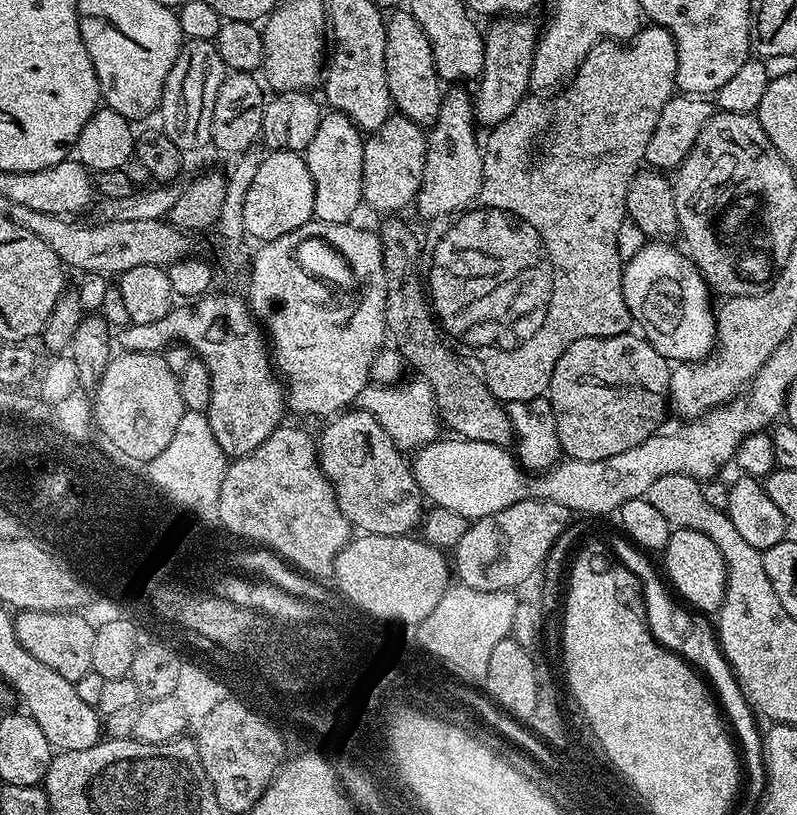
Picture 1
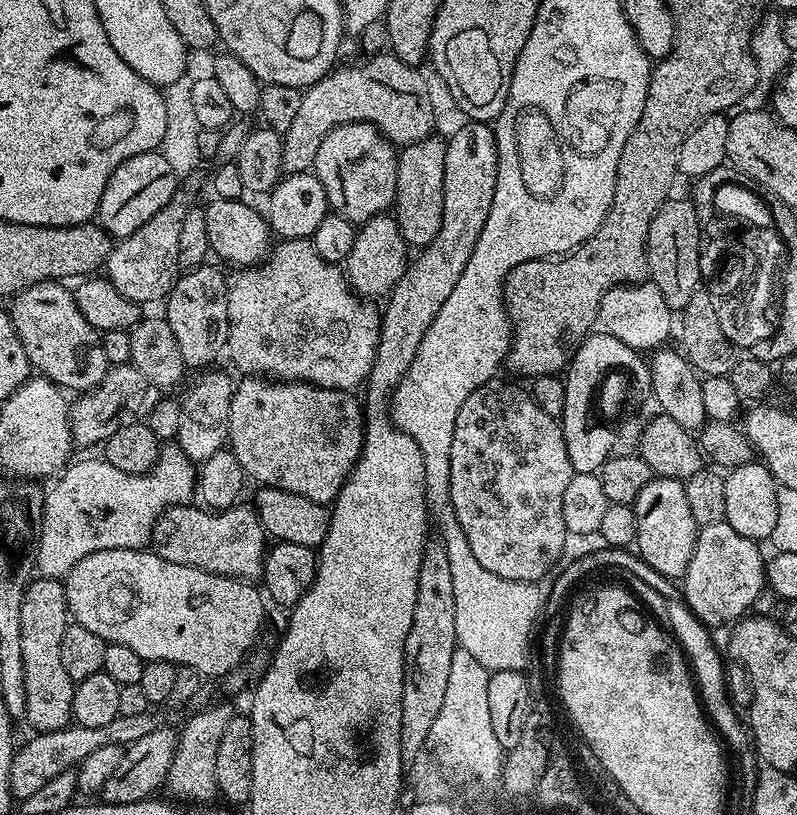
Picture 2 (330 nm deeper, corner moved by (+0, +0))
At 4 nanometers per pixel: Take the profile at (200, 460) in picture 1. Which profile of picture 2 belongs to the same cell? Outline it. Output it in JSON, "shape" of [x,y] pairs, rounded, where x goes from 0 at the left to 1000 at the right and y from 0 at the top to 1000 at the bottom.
{"shape":[[[223,547],[202,548],[201,561],[193,567],[191,575],[177,584],[158,582],[134,569],[129,562],[87,568],[69,585],[70,595],[59,600],[55,611],[55,634],[50,642],[50,660],[45,665],[43,679],[43,697],[45,692],[50,701],[46,703],[55,709],[79,709],[98,688],[123,675],[181,672],[189,664],[191,647],[197,636],[220,618],[233,618],[242,612],[246,582],[242,564],[233,562],[233,557]]]}

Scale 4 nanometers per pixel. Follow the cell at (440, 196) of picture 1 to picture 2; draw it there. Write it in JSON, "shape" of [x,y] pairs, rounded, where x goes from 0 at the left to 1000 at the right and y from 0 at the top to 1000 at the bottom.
{"shape":[[[390,293],[384,294],[351,294],[350,298],[338,308],[334,318],[314,329],[296,329],[292,339],[287,337],[284,344],[286,355],[286,369],[284,371],[284,385],[286,387],[286,426],[284,437],[296,445],[301,459],[315,459],[317,463],[340,464],[348,469],[364,466],[379,466],[383,471],[398,471],[405,476],[429,476],[433,479],[447,479],[462,465],[464,454],[469,449],[469,434],[477,413],[477,390],[479,387],[471,372],[453,366],[439,356],[434,342],[434,334],[425,324],[415,324],[404,317],[399,317],[399,307],[394,307]]]}

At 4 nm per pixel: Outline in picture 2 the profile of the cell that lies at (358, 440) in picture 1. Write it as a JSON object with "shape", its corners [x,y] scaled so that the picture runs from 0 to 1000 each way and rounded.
{"shape":[[[306,464],[291,479],[286,539],[289,552],[299,562],[307,585],[316,584],[322,595],[334,599],[364,601],[364,606],[379,606],[389,616],[415,620],[429,596],[437,590],[442,573],[457,546],[457,507],[450,490],[440,480],[429,476],[405,476],[398,471],[383,471],[379,466],[348,469],[340,464]]]}

